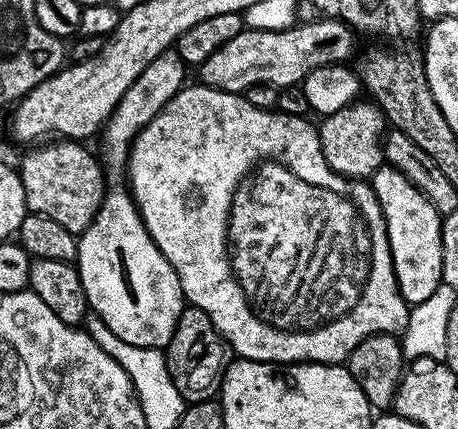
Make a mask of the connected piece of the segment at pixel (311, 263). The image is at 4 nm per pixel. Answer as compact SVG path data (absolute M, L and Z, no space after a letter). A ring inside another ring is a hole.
M212 85L197 86L191 91L183 89L174 94L174 98L168 101L168 105L160 109L160 113L152 117L150 124L134 138L134 146L130 148L128 167L128 175L130 171L131 177L134 178L134 187L132 186L134 203L142 212L142 220L152 241L158 244L160 253L164 253L166 260L173 265L176 277L182 283L183 300L188 301L189 306L199 307L204 309L204 313L208 313L208 317L214 322L215 329L221 331L227 348L235 356L265 363L283 365L337 363L342 365L350 358L352 349L360 345L360 341L364 341L370 335L379 334L383 327L402 327L402 305L406 302L406 298L398 292L398 283L389 278L380 279L380 269L370 269L370 267L360 265L360 261L380 261L380 257L360 257L360 255L380 255L380 249L370 249L370 247L380 247L380 231L379 228L378 231L374 228L375 218L367 217L365 214L350 217L350 243L348 243L350 253L346 255L348 263L344 263L348 265L346 267L348 273L340 273L342 261L330 261L330 259L340 257L336 247L344 245L344 241L342 239L334 241L332 251L320 253L320 247L324 247L324 241L320 239L324 237L324 231L326 231L326 229L320 229L320 217L326 221L324 213L320 213L324 211L324 205L318 205L316 215L308 215L310 233L304 229L304 239L312 239L312 247L308 255L304 249L300 249L296 255L292 253L292 247L294 247L292 223L288 223L288 233L278 231L280 235L274 237L272 247L266 255L266 261L260 269L262 273L256 281L260 283L260 295L256 303L248 303L248 305L254 305L254 313L249 309L244 309L241 291L238 291L238 287L234 287L234 279L228 277L226 262L220 257L220 230L221 227L226 227L225 215L272 215L262 209L262 205L266 203L264 199L266 193L264 193L264 185L258 183L260 173L264 171L270 153L278 155L278 161L276 161L278 169L284 165L286 169L294 171L294 177L307 176L302 183L313 181L327 185L341 184L344 177L340 172L333 171L326 163L324 153L319 147L319 128L314 123L310 124L309 118L301 115L271 113L259 107L253 107L245 97L239 97L235 92L221 91ZM336 277L348 277L346 281L350 283L346 285L352 285L356 293L358 293L358 285L370 285L370 291L366 291L366 299L362 299L362 303L358 303L358 311L354 311L354 319L342 319L342 323L338 323L340 309L336 309L336 305L344 305L344 303L336 303L336 297L342 297L340 295L342 291L338 289L338 295L332 291L332 285L342 285L334 281ZM316 289L318 289L318 295L322 293L322 297L328 299L330 303L332 326L325 328L321 333L309 334L308 329L302 325L304 307L300 309L298 305L304 305L308 301L314 303Z

